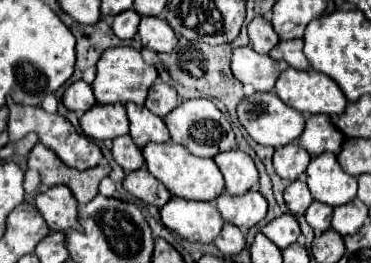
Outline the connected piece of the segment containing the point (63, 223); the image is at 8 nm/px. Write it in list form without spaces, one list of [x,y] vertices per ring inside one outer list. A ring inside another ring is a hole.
[[[51,187],[45,193],[39,193],[35,197],[35,207],[45,217],[51,231],[67,233],[79,229],[77,203],[67,187]]]

